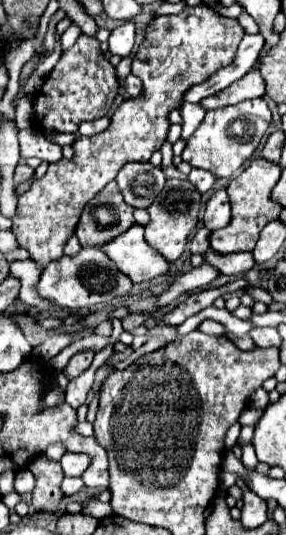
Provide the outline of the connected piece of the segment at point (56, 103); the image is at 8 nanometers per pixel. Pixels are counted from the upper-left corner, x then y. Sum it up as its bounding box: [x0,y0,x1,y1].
[33,35,119,133]

